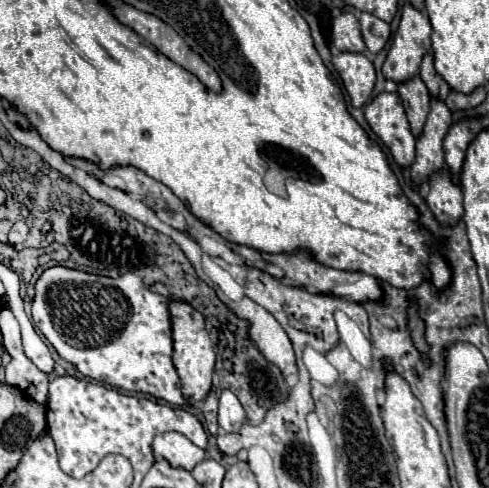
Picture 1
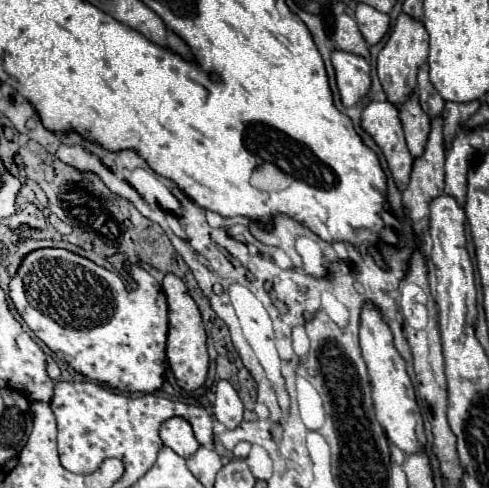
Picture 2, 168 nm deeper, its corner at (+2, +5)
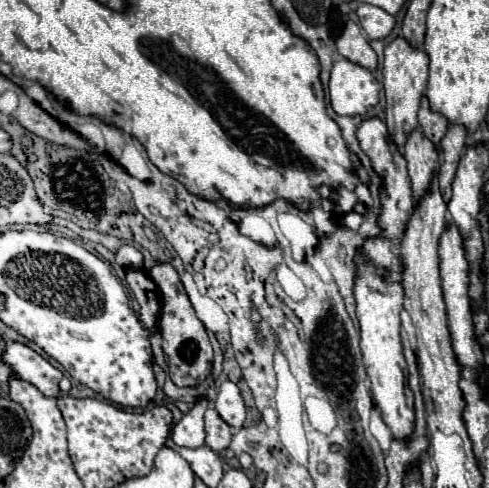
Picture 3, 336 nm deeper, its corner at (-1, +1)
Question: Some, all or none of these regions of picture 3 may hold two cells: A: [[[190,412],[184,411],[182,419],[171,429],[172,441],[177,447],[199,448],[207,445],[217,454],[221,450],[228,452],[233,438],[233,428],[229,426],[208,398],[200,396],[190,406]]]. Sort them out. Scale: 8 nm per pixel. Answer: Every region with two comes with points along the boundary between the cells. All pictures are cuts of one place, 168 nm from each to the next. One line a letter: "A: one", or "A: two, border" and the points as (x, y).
A: two, border (211, 405), (204, 412), (205, 444)

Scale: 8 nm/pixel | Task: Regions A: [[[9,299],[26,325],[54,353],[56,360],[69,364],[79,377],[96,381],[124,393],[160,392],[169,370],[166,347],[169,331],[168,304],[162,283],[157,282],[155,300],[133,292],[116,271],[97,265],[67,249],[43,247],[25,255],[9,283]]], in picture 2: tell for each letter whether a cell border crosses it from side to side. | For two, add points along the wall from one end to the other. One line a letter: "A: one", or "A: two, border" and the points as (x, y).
A: one

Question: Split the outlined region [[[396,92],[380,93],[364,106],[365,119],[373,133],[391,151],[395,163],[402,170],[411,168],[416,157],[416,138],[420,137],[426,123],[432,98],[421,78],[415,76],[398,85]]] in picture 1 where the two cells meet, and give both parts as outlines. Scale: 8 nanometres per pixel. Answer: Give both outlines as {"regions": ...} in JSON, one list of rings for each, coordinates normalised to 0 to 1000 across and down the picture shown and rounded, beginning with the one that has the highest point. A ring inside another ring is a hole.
{"regions":[[[[855,156],[818,170],[814,178],[816,182],[810,189],[820,203],[830,240],[836,246],[840,275],[855,283],[865,268],[879,230],[883,201],[877,197],[873,176]]],[[[812,189],[777,191],[771,199],[753,205],[742,225],[755,260],[800,309],[798,314],[804,318],[808,334],[822,348],[840,344],[851,322],[851,283],[840,275],[840,258],[836,258],[836,246],[830,240],[824,213]]]]}

